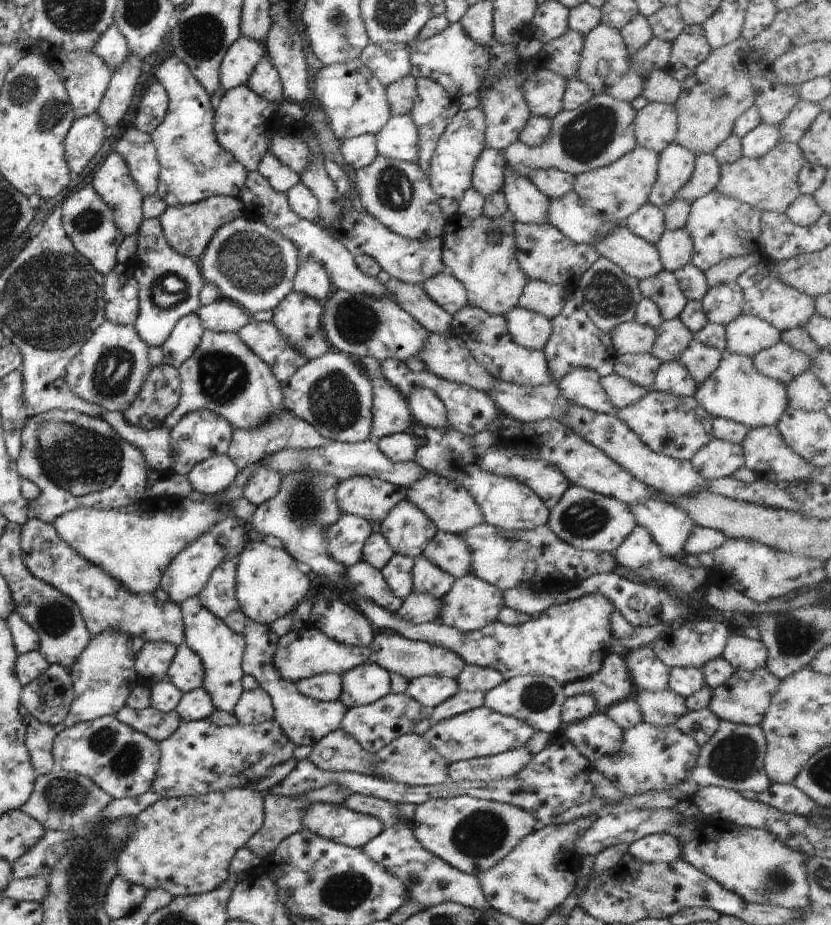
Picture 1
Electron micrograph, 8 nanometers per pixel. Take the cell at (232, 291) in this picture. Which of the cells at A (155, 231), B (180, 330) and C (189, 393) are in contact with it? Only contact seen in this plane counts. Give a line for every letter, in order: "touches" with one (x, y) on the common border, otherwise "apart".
A: touches (199, 271)
B: apart
C: apart

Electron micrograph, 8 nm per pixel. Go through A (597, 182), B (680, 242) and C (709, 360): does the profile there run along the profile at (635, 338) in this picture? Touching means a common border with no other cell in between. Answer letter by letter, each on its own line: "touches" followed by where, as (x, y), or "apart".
A: apart
B: apart
C: apart

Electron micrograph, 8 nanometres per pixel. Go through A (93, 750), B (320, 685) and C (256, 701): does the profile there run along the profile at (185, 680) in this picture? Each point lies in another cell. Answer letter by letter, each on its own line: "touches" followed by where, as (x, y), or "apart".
A: apart
B: apart
C: apart

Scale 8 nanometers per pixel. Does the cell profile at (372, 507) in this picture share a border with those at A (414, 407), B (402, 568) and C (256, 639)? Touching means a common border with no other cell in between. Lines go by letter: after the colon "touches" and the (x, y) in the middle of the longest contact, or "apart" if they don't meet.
A: apart
B: apart
C: apart

